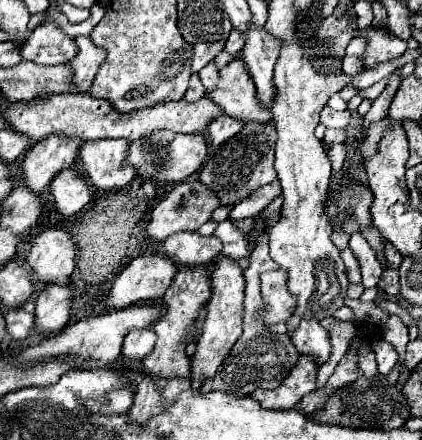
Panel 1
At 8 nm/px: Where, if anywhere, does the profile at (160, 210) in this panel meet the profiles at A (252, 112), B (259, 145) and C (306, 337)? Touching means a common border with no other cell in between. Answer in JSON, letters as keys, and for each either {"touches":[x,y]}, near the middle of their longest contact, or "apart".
{"A":"apart","B":{"touches":[209,188]},"C":"apart"}

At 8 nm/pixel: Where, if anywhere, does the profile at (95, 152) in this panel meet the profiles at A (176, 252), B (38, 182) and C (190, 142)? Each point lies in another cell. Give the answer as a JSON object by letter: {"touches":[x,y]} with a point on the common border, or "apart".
{"A":"apart","B":{"touches":[78,150]},"C":{"touches":[128,165]}}

